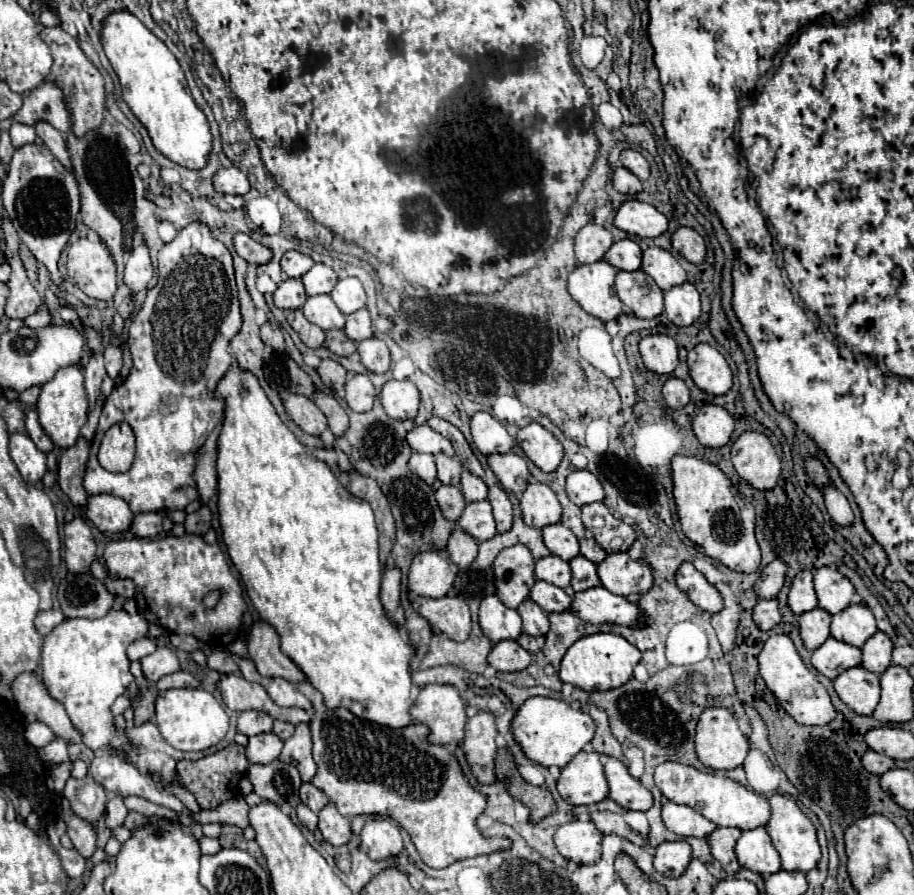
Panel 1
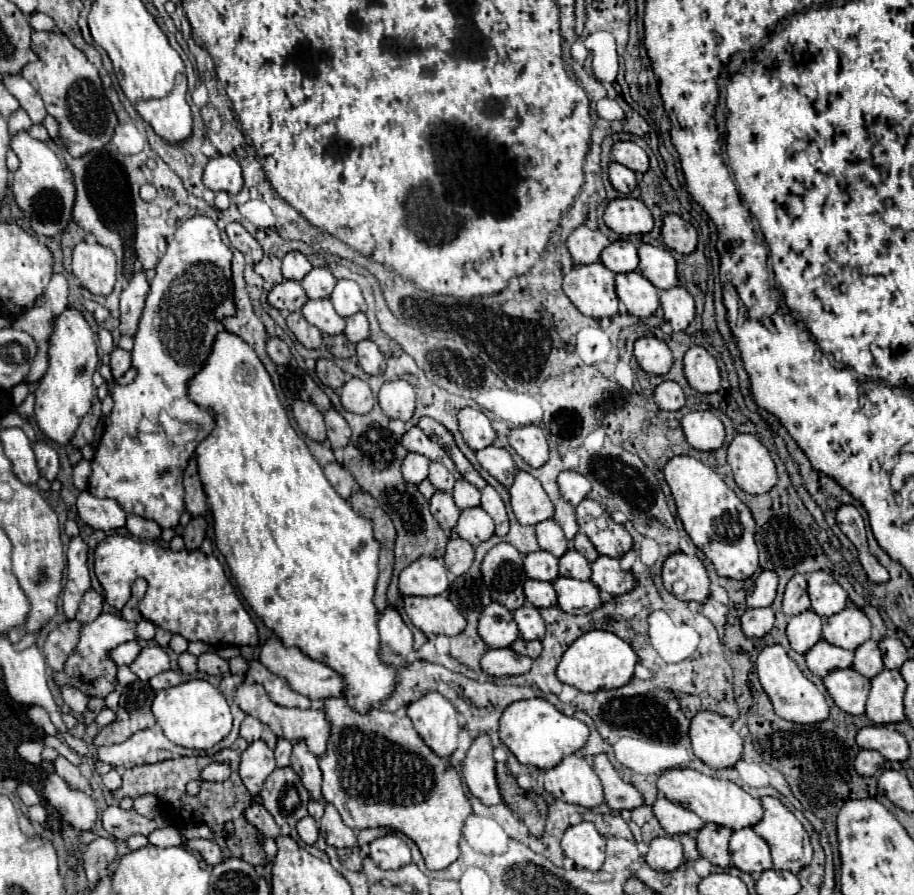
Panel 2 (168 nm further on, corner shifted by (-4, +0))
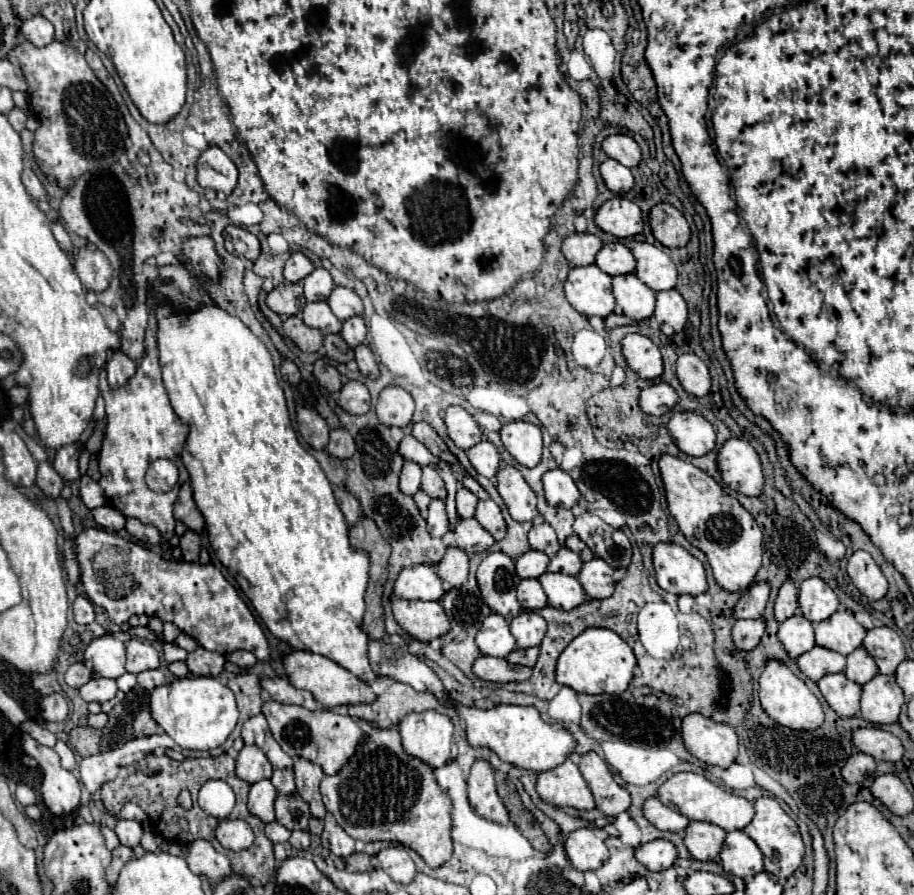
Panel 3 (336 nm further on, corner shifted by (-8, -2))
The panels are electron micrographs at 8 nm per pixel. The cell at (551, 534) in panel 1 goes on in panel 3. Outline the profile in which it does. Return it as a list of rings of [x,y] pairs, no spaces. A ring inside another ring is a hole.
[[[546,522],[530,528],[530,532],[528,532],[528,542],[530,542],[530,546],[532,546],[534,550],[544,552],[544,554],[550,556],[550,558],[560,550],[556,532],[554,532],[554,528],[552,528],[550,524],[546,524]]]

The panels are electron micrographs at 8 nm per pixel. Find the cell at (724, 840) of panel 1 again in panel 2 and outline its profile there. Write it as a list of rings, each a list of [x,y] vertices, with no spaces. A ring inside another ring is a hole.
[[[706,824],[696,836],[700,856],[720,868],[728,868],[730,866],[730,850],[728,850],[730,836],[732,836],[730,828],[718,826],[718,824]]]

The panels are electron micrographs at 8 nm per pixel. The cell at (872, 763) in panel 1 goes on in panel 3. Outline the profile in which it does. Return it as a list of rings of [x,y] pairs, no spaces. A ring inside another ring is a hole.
[[[854,752],[846,760],[846,766],[842,766],[842,778],[846,778],[846,782],[850,784],[860,784],[874,772],[876,772],[876,760],[864,752]]]

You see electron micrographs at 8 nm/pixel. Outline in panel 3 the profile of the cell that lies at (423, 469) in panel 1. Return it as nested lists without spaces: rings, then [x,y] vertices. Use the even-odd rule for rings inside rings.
[[[404,462],[398,486],[404,494],[412,496],[420,488],[420,478],[422,478],[422,468],[416,462]]]

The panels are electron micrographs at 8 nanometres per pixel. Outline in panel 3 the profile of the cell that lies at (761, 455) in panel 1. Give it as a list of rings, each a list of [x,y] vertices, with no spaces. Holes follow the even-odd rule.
[[[730,438],[716,458],[722,482],[744,496],[760,496],[764,488],[762,464],[756,450],[740,438]]]

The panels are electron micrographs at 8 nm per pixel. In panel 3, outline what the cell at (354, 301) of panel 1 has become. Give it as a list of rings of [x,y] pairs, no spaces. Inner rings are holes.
[[[334,288],[328,298],[328,306],[338,320],[362,316],[362,310],[364,310],[360,296],[352,288]]]

